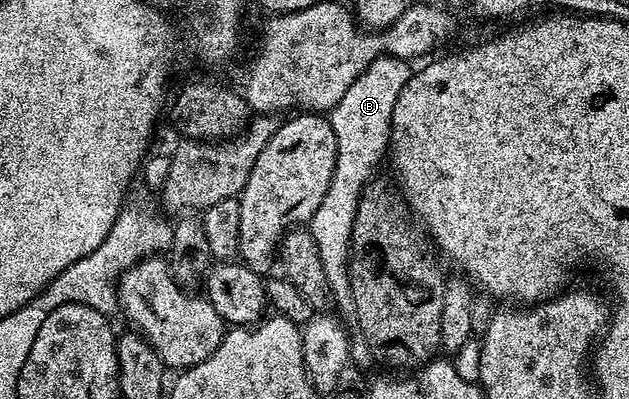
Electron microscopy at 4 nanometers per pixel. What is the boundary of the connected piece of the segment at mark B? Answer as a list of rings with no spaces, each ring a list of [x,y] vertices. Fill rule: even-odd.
[[[389,54],[377,56],[370,65],[344,90],[344,98],[332,109],[328,119],[336,138],[336,170],[330,179],[324,202],[312,214],[308,230],[316,242],[324,274],[328,277],[328,290],[333,307],[343,321],[354,320],[356,302],[352,298],[350,281],[350,235],[356,218],[356,210],[363,199],[362,187],[370,180],[374,167],[387,155],[390,147],[390,123],[396,98],[410,80],[412,68],[409,63]]]

